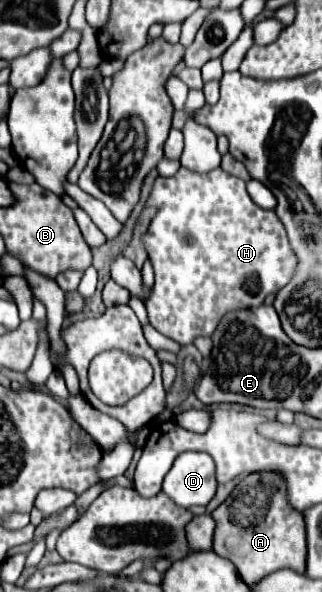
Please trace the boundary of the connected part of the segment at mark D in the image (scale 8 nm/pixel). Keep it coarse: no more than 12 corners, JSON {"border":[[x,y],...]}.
{"border":[[185,452],[163,492],[183,506],[207,506],[217,480],[207,452]]}

